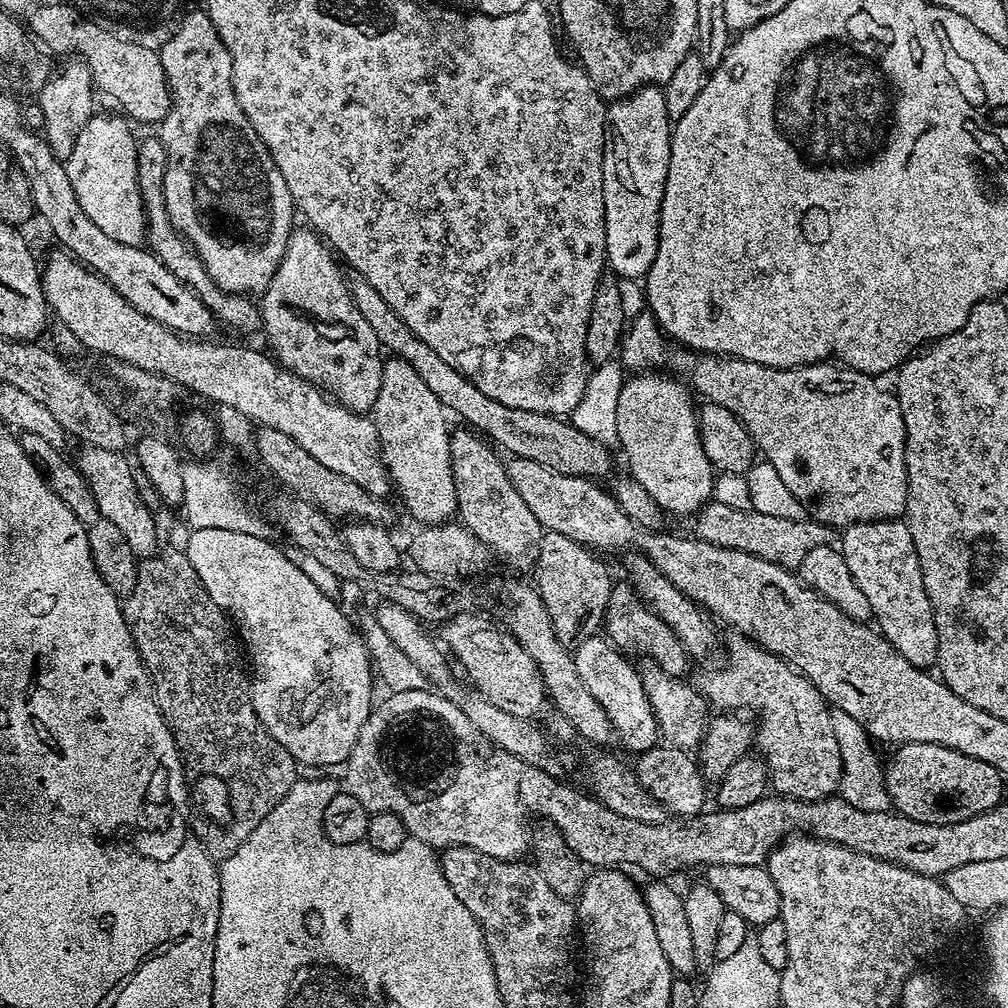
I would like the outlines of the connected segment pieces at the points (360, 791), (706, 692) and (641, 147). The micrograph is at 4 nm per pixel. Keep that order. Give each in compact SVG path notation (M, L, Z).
M402 690L401 692L388 692L385 697L381 704L379 701L373 707L372 712L366 718L366 722L354 742L354 750L350 750L347 761L343 765L345 788L343 791L349 797L352 795L368 814L393 812L398 814L398 818L402 818L402 822L407 825L413 823L412 816L420 816L420 824L424 827L422 840L429 849L443 850L462 846L463 848L473 848L482 854L491 853L497 856L512 856L513 853L520 852L524 847L524 824L520 824L520 804L516 804L516 764L512 764L512 760L508 760L508 751L499 748L494 741L483 736L478 730L478 726L474 726L474 722L470 722L470 718L466 718L466 714L462 714L462 710L458 710L458 706L454 702L450 702L435 690Z
M740 634L735 637L737 640L732 640L728 644L728 661L721 668L716 668L713 672L708 672L700 680L699 691L702 693L703 699L709 704L712 703L716 710L747 710L749 713L756 712L754 715L754 744L758 749L758 755L768 767L768 778L771 787L775 789L779 795L793 800L824 800L825 797L833 795L840 787L841 765L839 756L838 741L834 736L834 727L831 722L830 705L820 691L816 689L810 681L806 679L801 672L797 672L791 664L788 664L781 656L776 656L772 652L768 652L763 646L756 643L754 640L748 639L747 636Z
M660 86L640 88L607 109L602 162L602 202L606 226L604 255L607 267L617 277L637 281L647 277L654 254L658 254L660 207L670 166L672 130L664 89Z

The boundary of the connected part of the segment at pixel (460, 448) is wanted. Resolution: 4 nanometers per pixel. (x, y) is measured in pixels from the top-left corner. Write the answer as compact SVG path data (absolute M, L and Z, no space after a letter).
M453 431L450 436L450 462L452 463L459 523L473 532L495 555L497 552L510 567L535 569L540 540L544 537L546 530L538 522L538 518L534 518L530 506L526 506L526 502L522 502L518 490L514 490L508 477L505 461L503 459L500 461L496 457L497 449L487 439L477 435L475 431L464 431L468 432Z

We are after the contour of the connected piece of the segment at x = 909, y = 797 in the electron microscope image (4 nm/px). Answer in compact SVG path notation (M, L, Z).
M918 742L917 744L902 744L895 749L892 761L883 769L885 788L892 800L892 808L901 816L909 816L923 824L953 824L966 818L974 818L986 810L996 807L1005 799L1005 777L1000 771L978 758L970 758L957 748L947 748L937 744Z

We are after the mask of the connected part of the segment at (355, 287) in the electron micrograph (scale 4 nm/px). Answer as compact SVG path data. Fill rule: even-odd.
M351 277L349 292L363 318L373 327L374 334L378 335L381 347L385 351L392 351L389 353L411 365L422 378L422 382L430 386L434 398L438 398L438 402L442 402L445 409L452 411L453 408L468 423L465 425L471 426L501 449L506 448L512 456L522 456L542 462L542 466L550 466L567 476L600 478L596 476L607 477L613 471L612 460L608 457L609 449L584 432L579 432L567 419L544 416L541 412L527 412L521 408L511 408L501 400L482 394L482 390L478 390L474 382L470 382L461 372L454 370L454 366L442 362L442 358L438 358L438 354L434 354L434 350L430 350L430 346L426 346L422 338L415 336L410 326L402 322L400 316L382 298L382 294L364 277Z

